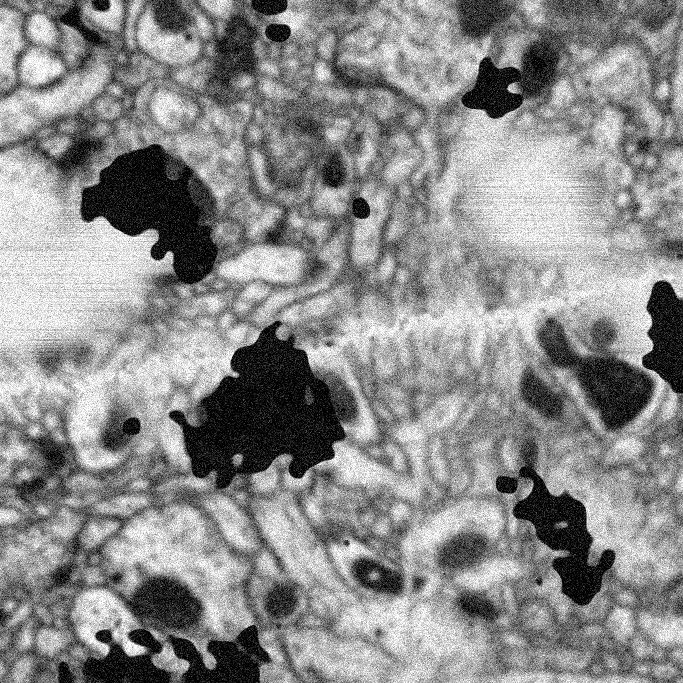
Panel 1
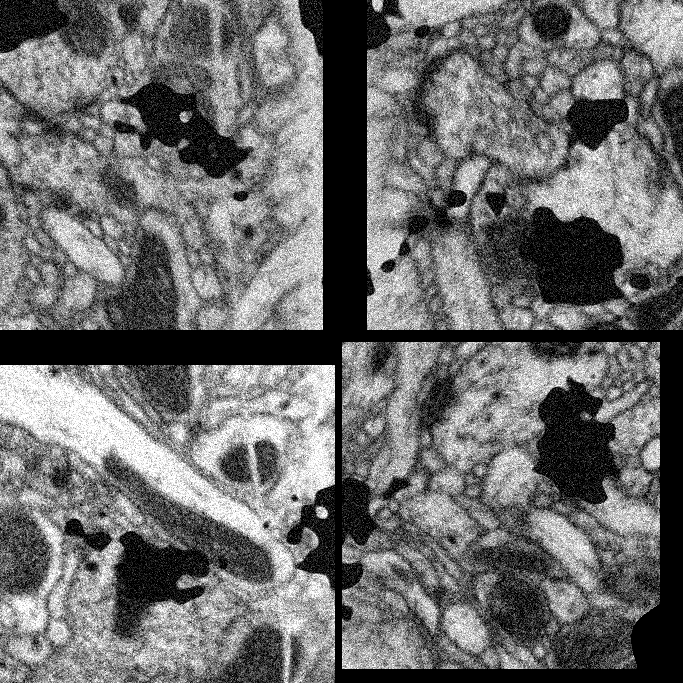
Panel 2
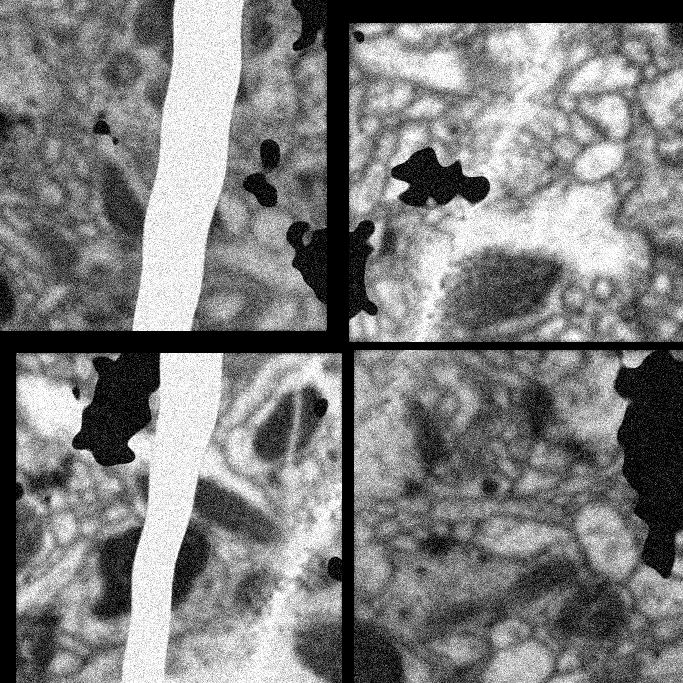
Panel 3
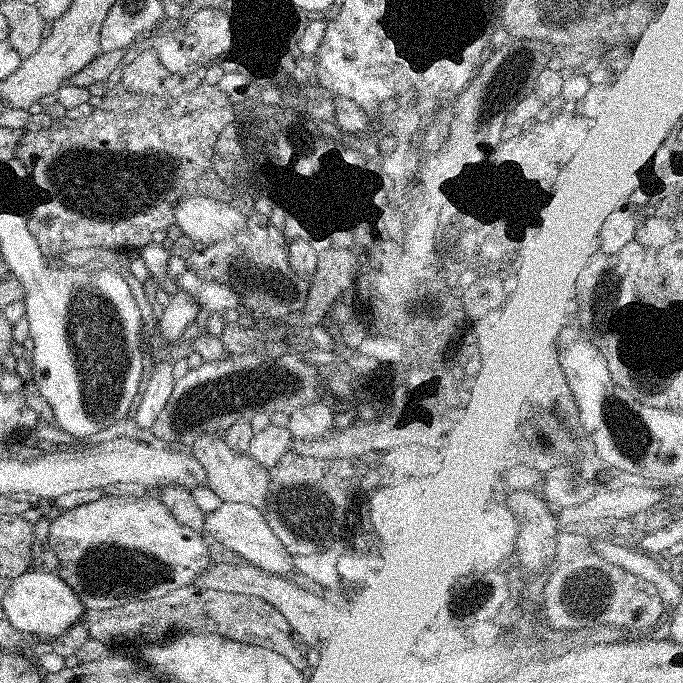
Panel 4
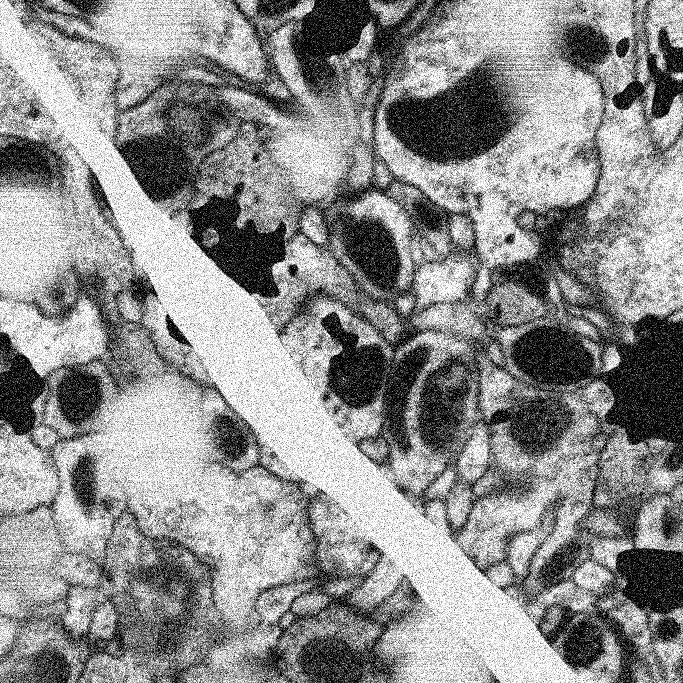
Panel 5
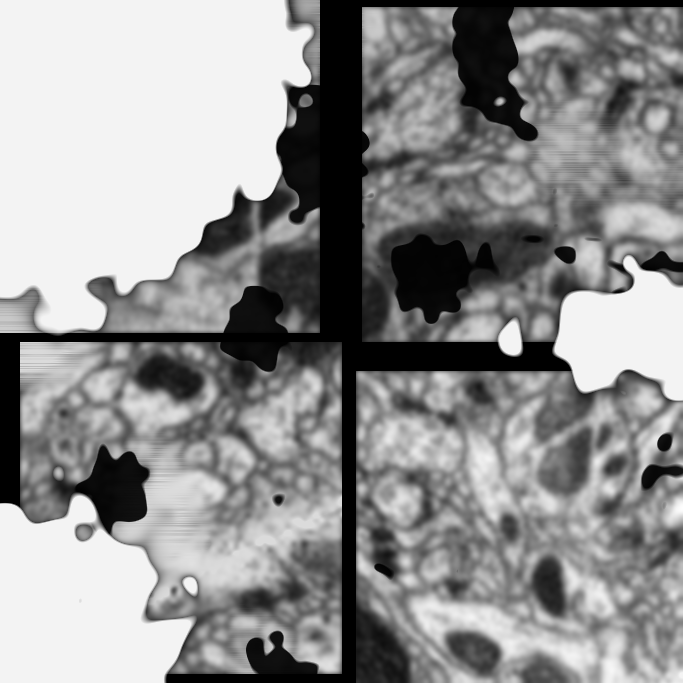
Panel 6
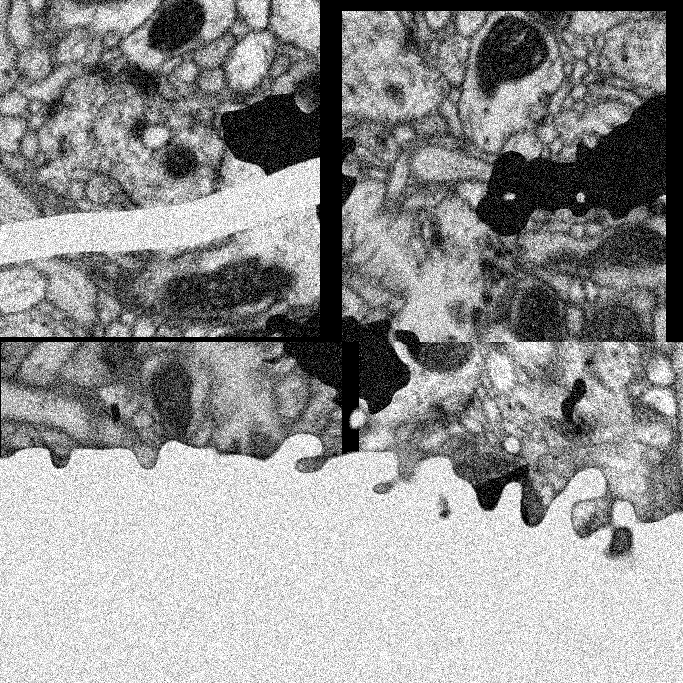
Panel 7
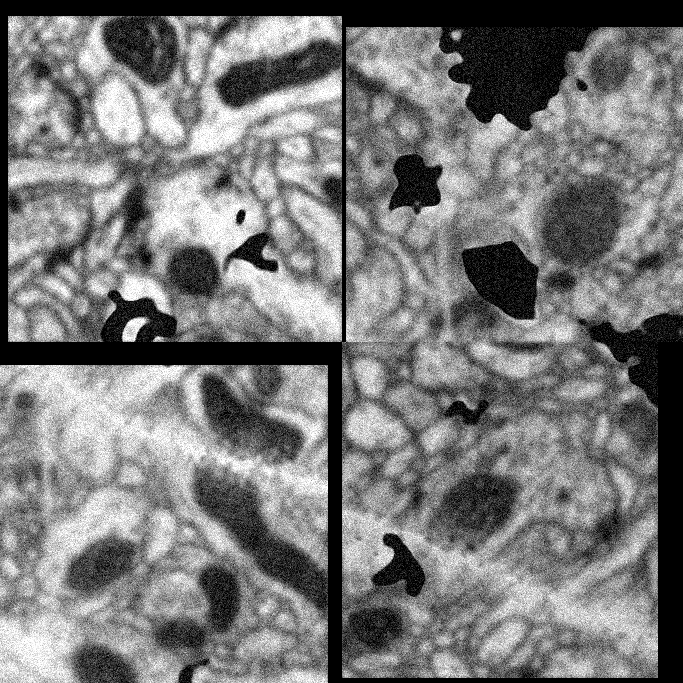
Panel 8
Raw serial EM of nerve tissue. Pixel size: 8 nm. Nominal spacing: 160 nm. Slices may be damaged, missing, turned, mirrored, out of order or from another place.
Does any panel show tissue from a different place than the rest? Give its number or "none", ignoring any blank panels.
5

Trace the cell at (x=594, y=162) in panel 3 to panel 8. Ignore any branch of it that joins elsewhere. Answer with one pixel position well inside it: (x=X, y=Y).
(x=367, y=426)

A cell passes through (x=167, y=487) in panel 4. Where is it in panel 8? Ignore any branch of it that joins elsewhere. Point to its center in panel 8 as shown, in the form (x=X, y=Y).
(x=198, y=40)

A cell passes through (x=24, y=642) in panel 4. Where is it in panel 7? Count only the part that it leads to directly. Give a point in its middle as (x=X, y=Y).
(x=615, y=332)

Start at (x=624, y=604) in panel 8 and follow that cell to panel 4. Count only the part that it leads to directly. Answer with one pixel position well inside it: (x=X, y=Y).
(x=204, y=220)

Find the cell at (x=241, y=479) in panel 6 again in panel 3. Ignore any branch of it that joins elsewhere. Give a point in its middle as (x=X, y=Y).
(x=611, y=111)

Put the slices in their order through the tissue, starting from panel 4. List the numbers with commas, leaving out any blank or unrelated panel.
4, 1, 8, 7, 2, 3, 6

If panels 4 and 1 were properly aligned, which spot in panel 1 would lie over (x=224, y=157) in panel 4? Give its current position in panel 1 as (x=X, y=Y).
(x=252, y=194)

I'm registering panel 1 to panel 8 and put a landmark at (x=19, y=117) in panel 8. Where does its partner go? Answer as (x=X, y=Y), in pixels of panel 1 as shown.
(x=6, y=476)

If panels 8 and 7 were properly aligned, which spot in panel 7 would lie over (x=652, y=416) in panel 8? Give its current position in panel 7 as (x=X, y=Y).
(x=23, y=78)

